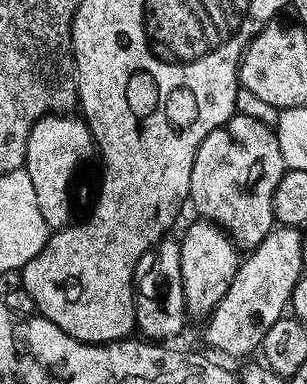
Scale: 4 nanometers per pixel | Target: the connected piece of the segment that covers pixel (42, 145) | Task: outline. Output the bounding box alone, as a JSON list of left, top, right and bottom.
[24,114,93,230]

